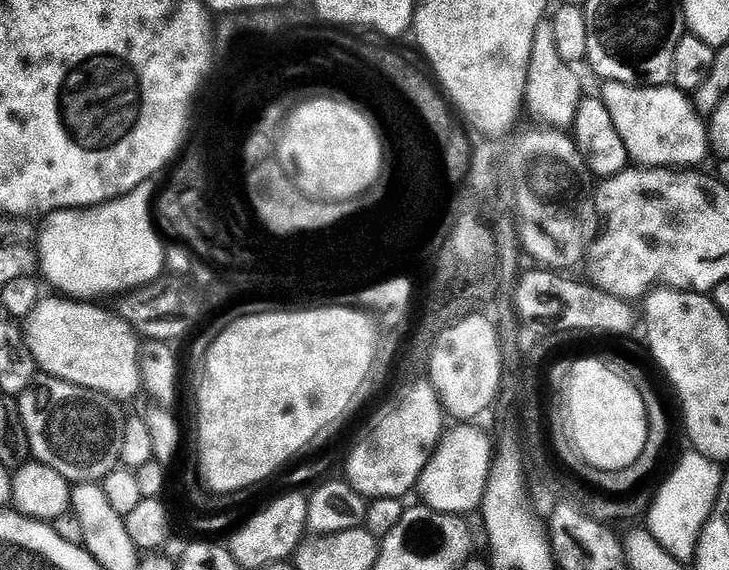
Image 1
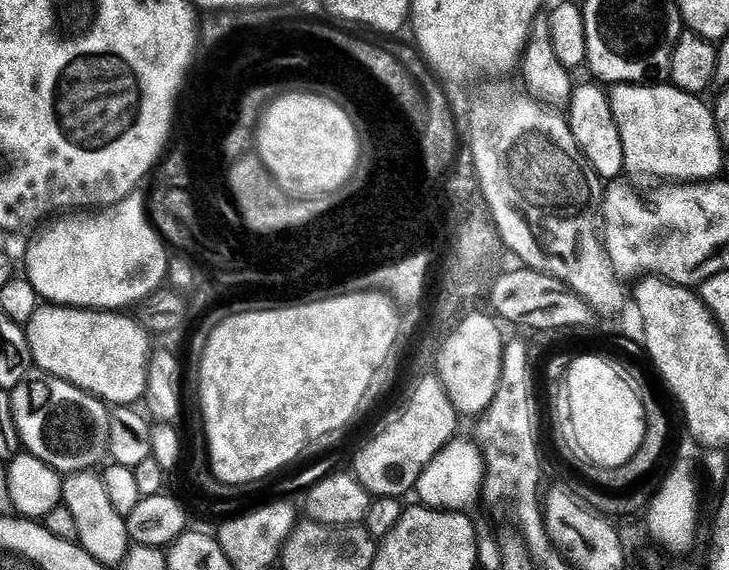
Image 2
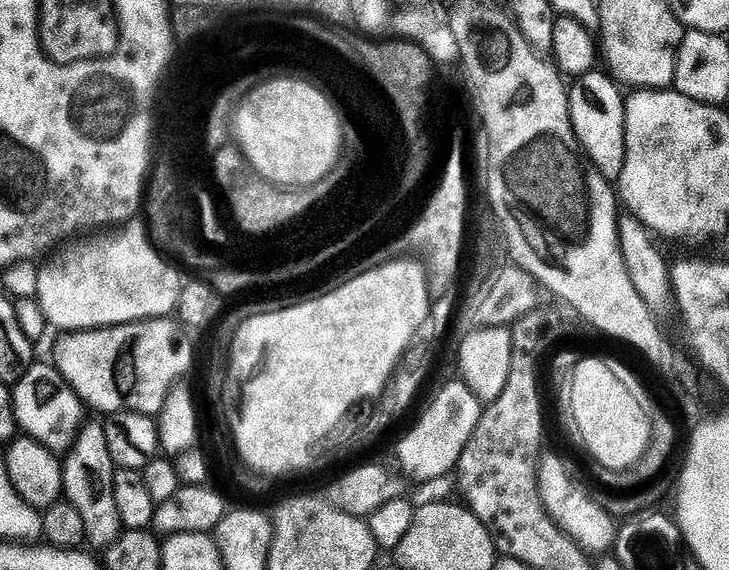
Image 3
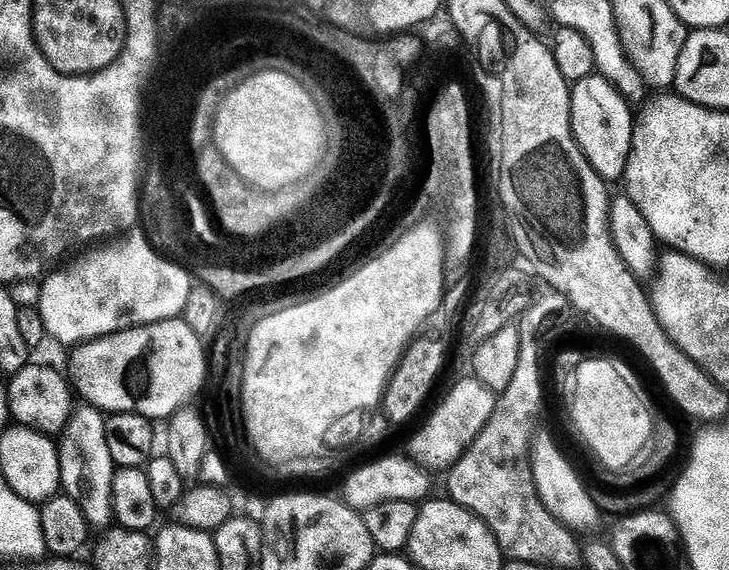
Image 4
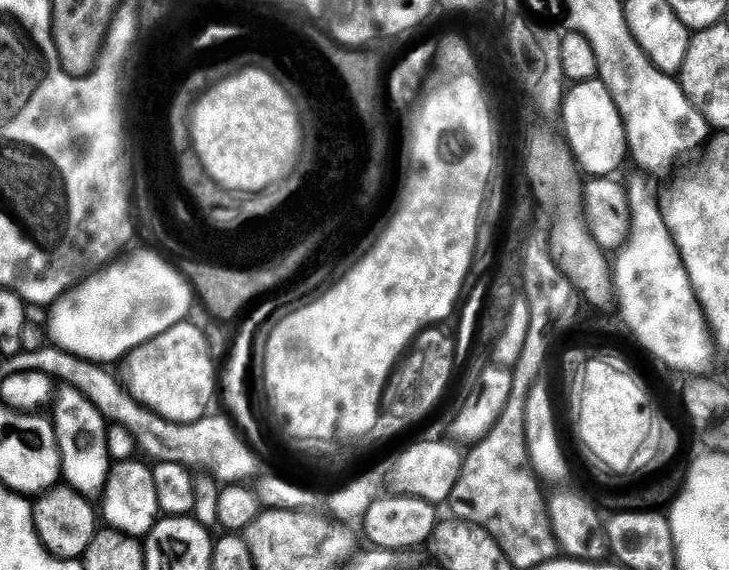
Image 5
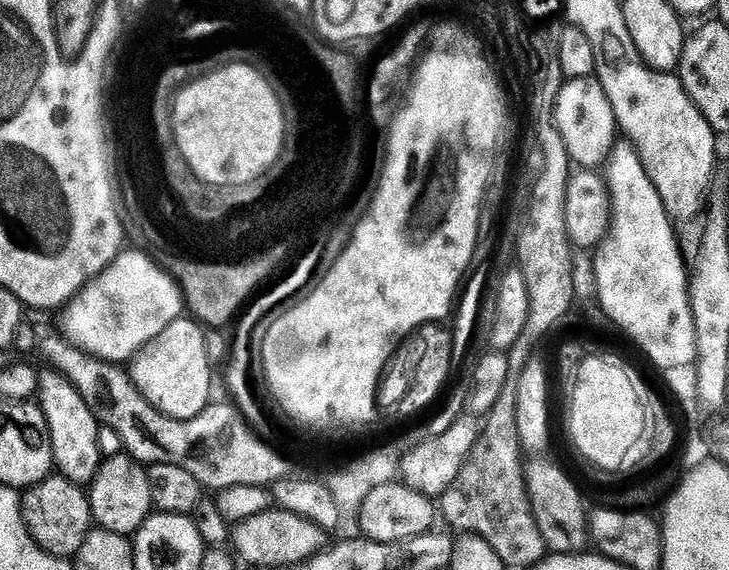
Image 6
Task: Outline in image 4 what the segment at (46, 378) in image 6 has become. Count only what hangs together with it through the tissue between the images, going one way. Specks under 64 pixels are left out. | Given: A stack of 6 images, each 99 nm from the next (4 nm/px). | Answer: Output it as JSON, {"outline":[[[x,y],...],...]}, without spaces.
{"outline":[[[92,405],[82,406],[73,411],[58,442],[61,487],[80,508],[89,527],[102,530],[114,520],[112,494],[116,467],[108,448],[105,415]]]}

